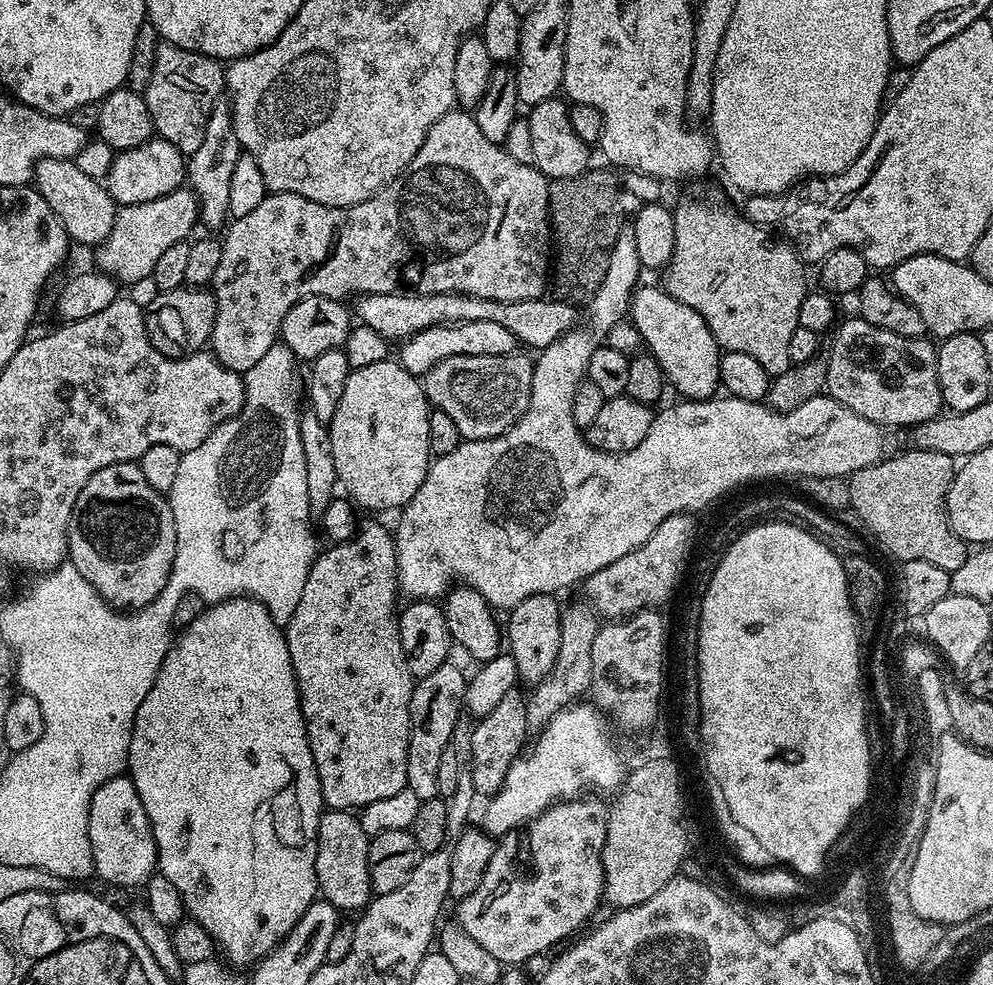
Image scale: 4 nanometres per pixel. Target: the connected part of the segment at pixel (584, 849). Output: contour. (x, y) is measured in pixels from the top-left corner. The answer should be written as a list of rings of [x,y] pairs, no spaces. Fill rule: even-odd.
[[[588,794],[583,798],[562,800],[533,818],[523,828],[499,837],[490,858],[490,866],[486,866],[486,874],[482,874],[482,882],[478,882],[478,890],[455,905],[455,923],[466,934],[470,934],[472,942],[478,942],[484,949],[490,950],[490,954],[494,954],[494,958],[498,958],[501,964],[520,966],[523,960],[555,944],[563,945],[581,931],[579,928],[595,914],[600,899],[603,896],[605,899],[606,877],[602,866],[602,846],[606,846],[609,805],[595,798],[600,799]]]

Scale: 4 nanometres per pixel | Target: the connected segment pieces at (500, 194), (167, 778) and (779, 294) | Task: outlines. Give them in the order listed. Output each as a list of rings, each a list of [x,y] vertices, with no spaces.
[[[464,110],[447,112],[426,134],[418,154],[406,166],[398,178],[394,178],[377,196],[366,202],[355,204],[349,208],[331,208],[318,202],[310,202],[310,198],[302,198],[289,192],[273,192],[262,198],[251,214],[235,217],[227,225],[222,236],[221,257],[217,272],[210,283],[210,290],[216,296],[216,317],[210,341],[210,351],[222,366],[238,373],[249,372],[258,362],[262,362],[266,350],[273,348],[278,342],[280,327],[286,318],[286,310],[307,296],[325,296],[344,302],[351,298],[369,296],[370,294],[390,294],[401,289],[411,290],[418,296],[430,294],[466,294],[478,298],[490,298],[494,302],[522,302],[523,300],[539,300],[545,295],[544,287],[550,284],[550,217],[548,215],[548,177],[543,176],[534,166],[522,165],[507,153],[505,147],[490,142],[490,138],[478,130],[475,115]]]
[[[234,596],[231,600],[222,600],[205,607],[200,616],[194,618],[194,622],[190,622],[171,641],[166,658],[150,686],[150,694],[142,698],[142,706],[138,706],[136,711],[126,772],[134,782],[134,790],[138,790],[138,798],[142,798],[146,818],[152,827],[159,875],[174,882],[184,903],[185,913],[211,934],[215,947],[224,951],[223,959],[229,965],[255,965],[279,946],[284,936],[290,934],[298,918],[302,918],[313,900],[317,899],[316,835],[322,809],[325,807],[324,795],[320,793],[318,770],[314,766],[314,754],[310,750],[308,731],[300,709],[300,691],[296,688],[284,628],[274,622],[262,601],[247,596]]]
[[[700,192],[696,200],[684,200],[675,205],[674,234],[674,254],[662,272],[664,291],[690,306],[690,310],[702,314],[706,326],[710,326],[710,334],[714,334],[716,343],[724,352],[750,354],[750,358],[755,358],[769,377],[781,376],[791,368],[790,334],[800,327],[798,309],[802,307],[806,291],[806,264],[797,256],[795,248],[783,239],[775,240],[769,229],[750,222],[743,211],[736,209],[735,212],[730,205],[723,204],[716,192]]]

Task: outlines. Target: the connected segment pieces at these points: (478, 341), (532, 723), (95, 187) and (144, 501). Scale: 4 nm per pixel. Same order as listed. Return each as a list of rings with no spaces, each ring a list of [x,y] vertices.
[[[460,322],[439,324],[422,330],[399,345],[398,363],[413,376],[420,378],[434,365],[454,356],[510,356],[517,351],[518,341],[506,326],[498,322]]]
[[[587,602],[572,604],[569,608],[567,605],[561,611],[558,658],[554,658],[554,666],[550,670],[550,674],[544,676],[544,679],[535,685],[526,696],[528,702],[526,726],[529,733],[539,734],[550,722],[550,718],[554,718],[554,714],[566,710],[571,704],[575,704],[581,698],[589,695],[594,674],[590,653],[594,647],[594,638],[601,626],[596,609]]]
[[[75,159],[39,160],[34,173],[34,188],[42,194],[42,198],[46,198],[50,210],[54,210],[62,222],[69,241],[76,243],[77,240],[80,244],[98,246],[110,234],[118,205],[101,181],[89,178],[87,174],[82,174],[82,170],[78,170]]]
[[[139,463],[106,466],[95,472],[86,486],[82,486],[82,494],[78,494],[78,502],[74,502],[68,523],[67,559],[110,607],[135,610],[152,602],[166,586],[175,549],[176,531],[172,505],[165,493],[154,490],[154,486],[146,482]]]

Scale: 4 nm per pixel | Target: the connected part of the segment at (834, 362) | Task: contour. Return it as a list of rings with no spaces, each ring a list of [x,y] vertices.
[[[859,318],[842,324],[835,329],[832,349],[826,353],[827,395],[854,410],[854,414],[862,414],[862,418],[888,430],[904,428],[907,424],[919,426],[941,415],[937,345],[931,339],[906,338]]]

